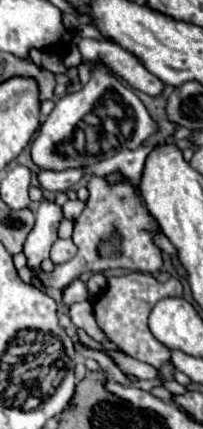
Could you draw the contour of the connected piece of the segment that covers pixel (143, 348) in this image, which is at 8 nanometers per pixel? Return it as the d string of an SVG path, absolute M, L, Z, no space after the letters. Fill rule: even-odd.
M130 272L126 276L110 278L108 288L104 294L94 302L94 314L96 314L96 324L98 328L108 336L110 342L114 342L120 350L130 354L136 360L148 362L154 368L162 368L164 364L170 362L170 350L160 344L150 328L148 328L148 314L152 306L168 296L182 296L182 284L176 278L170 278L168 282L156 282L154 276L150 274L140 274L140 272Z

